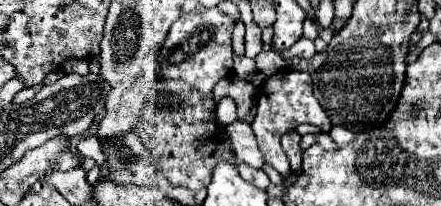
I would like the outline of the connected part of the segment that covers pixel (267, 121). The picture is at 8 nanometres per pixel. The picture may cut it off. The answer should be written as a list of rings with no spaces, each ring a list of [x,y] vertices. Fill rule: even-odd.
[[[281,70],[277,74],[269,76],[265,80],[265,84],[261,84],[259,90],[257,90],[257,114],[251,122],[251,128],[257,136],[259,150],[263,152],[265,162],[269,166],[273,166],[285,178],[291,174],[291,168],[289,168],[287,156],[285,156],[279,140],[285,132],[297,128],[303,122],[319,126],[323,132],[331,130],[331,124],[329,124],[329,118],[327,118],[325,110],[321,108],[321,104],[313,96],[311,76],[307,72],[295,72],[295,70]]]

